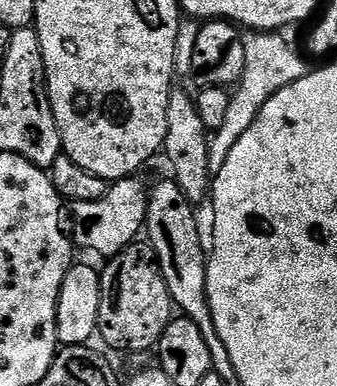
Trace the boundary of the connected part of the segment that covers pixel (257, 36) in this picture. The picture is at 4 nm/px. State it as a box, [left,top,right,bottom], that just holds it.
[208,30,308,173]

